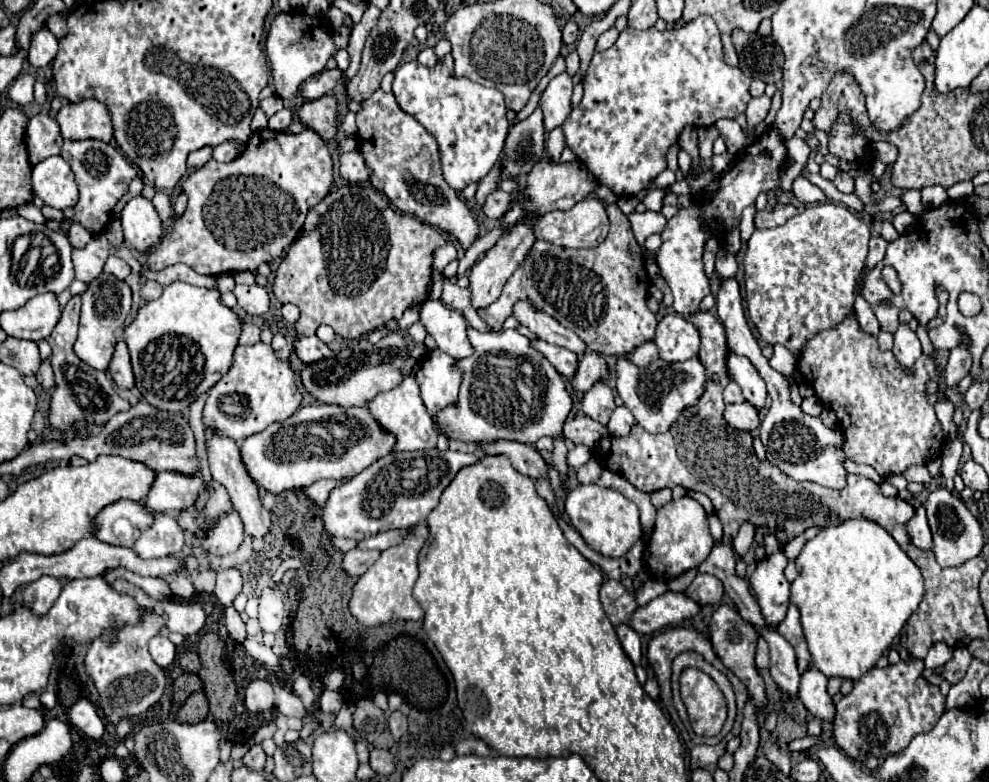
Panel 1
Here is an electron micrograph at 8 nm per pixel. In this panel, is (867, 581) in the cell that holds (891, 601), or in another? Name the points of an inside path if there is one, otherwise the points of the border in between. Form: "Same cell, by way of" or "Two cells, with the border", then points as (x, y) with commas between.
Same cell, by way of (883, 585)

